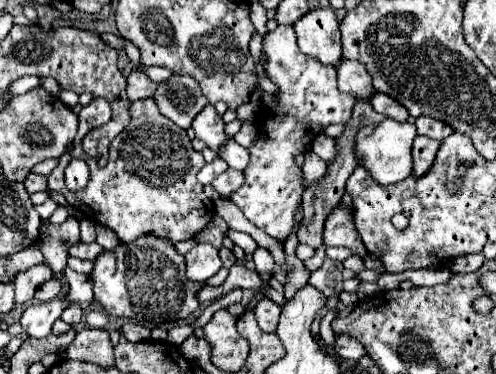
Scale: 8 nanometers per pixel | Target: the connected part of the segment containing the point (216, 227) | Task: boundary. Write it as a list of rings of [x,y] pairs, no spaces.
[[[215,216],[207,224],[207,228],[201,234],[197,234],[195,238],[197,238],[197,242],[209,242],[215,248],[220,249],[223,246],[223,236],[225,234],[227,234],[227,224],[219,216]]]

